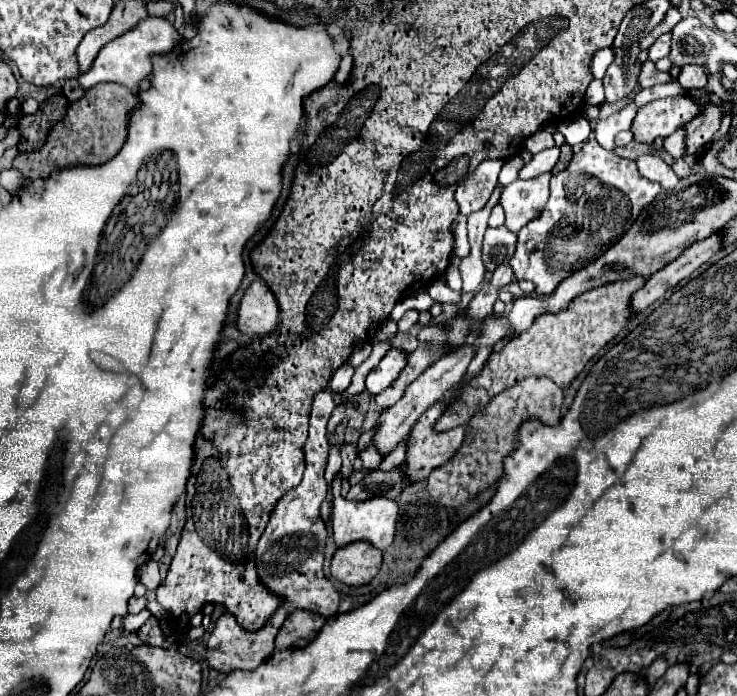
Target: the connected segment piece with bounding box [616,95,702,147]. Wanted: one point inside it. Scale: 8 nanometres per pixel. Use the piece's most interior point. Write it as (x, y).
(660, 118)

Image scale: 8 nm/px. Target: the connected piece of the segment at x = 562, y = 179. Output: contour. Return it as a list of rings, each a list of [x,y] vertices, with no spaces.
[[[590,139],[574,153],[570,165],[552,177],[550,189],[550,201],[540,217],[518,233],[518,247],[510,261],[516,279],[532,281],[538,295],[550,295],[562,279],[598,259],[628,231],[662,187],[642,177],[636,161],[622,159]]]

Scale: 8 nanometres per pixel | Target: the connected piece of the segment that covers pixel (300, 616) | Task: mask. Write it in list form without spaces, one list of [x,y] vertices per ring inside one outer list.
[[[304,609],[292,611],[288,615],[288,623],[282,625],[276,635],[276,649],[282,651],[294,647],[298,641],[312,641],[318,635],[318,631],[324,627],[324,623],[326,619],[316,613]]]

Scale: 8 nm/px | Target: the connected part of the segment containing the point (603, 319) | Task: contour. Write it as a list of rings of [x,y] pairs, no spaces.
[[[636,275],[636,279],[608,283],[604,287],[586,291],[584,295],[578,295],[566,311],[560,311],[554,315],[552,313],[540,315],[528,331],[510,339],[502,347],[502,351],[490,355],[486,367],[460,389],[460,395],[446,409],[442,419],[438,419],[434,429],[448,431],[448,429],[468,423],[472,419],[472,415],[476,411],[480,411],[482,407],[486,407],[486,403],[494,395],[506,391],[506,387],[512,387],[520,379],[530,377],[530,375],[550,377],[562,389],[566,389],[572,383],[572,379],[576,379],[584,371],[586,363],[594,355],[598,355],[598,351],[602,347],[606,347],[634,317],[634,313],[630,309],[630,299],[640,287],[644,287],[646,281],[648,279],[644,275]]]

